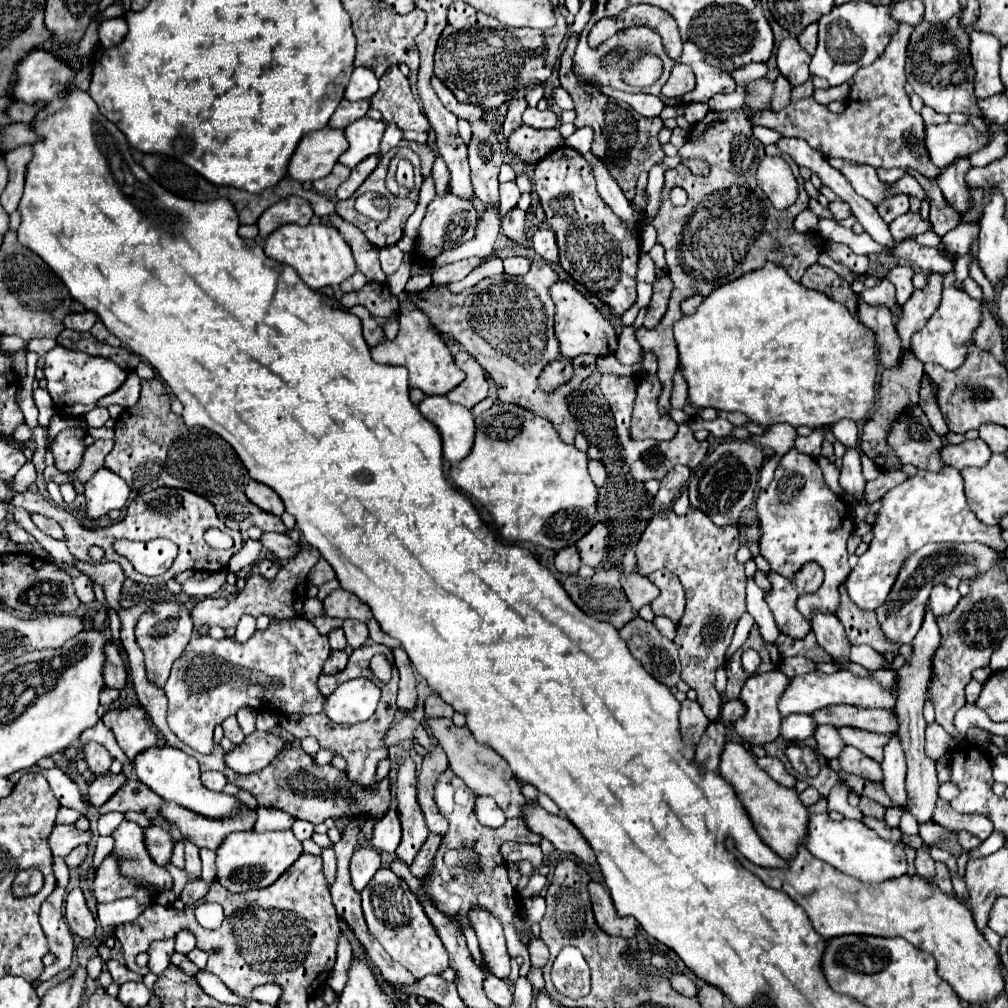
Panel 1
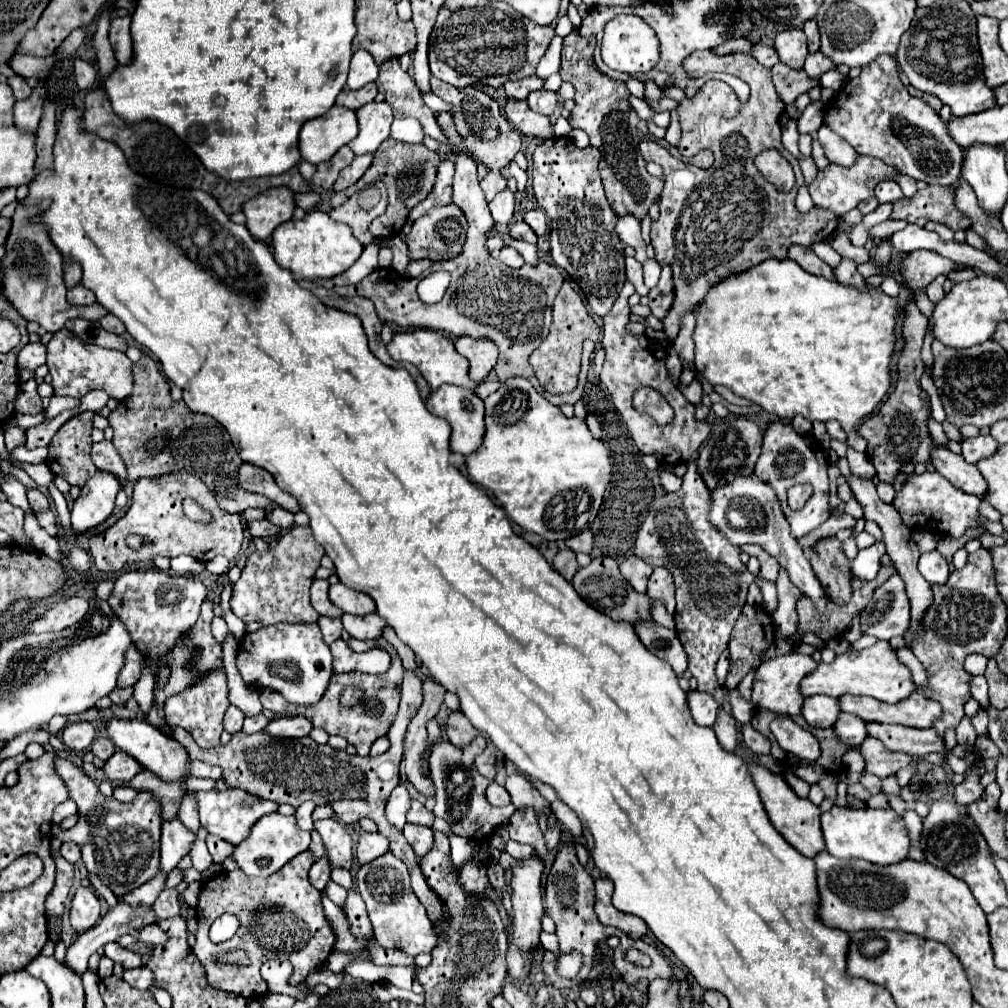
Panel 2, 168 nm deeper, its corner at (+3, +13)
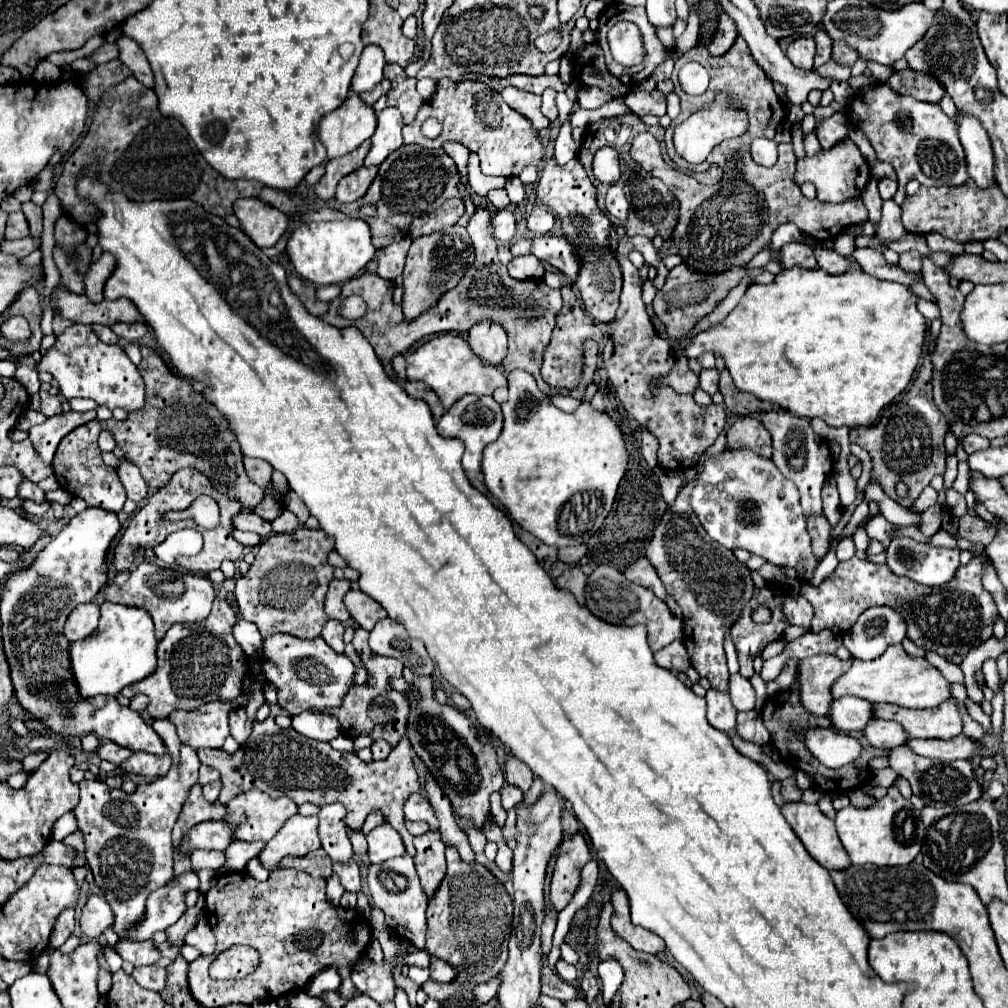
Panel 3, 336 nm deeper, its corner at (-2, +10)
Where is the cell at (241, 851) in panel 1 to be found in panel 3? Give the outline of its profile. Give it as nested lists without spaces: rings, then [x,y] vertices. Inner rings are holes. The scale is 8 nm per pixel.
[[[295,814],[265,846],[265,850],[259,854],[259,860],[267,870],[275,870],[285,856],[305,856],[307,852],[321,848],[317,826],[317,816]]]

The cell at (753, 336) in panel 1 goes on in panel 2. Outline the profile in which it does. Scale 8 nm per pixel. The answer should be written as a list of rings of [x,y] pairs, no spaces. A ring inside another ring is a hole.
[[[768,259],[756,267],[750,267],[748,271],[742,271],[740,275],[730,275],[728,279],[722,279],[710,287],[708,295],[704,297],[704,303],[700,303],[696,311],[696,329],[692,335],[696,343],[694,371],[702,375],[710,385],[722,385],[730,389],[734,395],[760,405],[766,413],[778,415],[780,419],[792,419],[794,415],[800,415],[800,413],[808,421],[836,419],[842,425],[842,429],[848,433],[848,429],[854,429],[854,425],[862,417],[868,417],[876,409],[876,405],[882,401],[882,397],[890,389],[890,355],[894,351],[894,325],[896,325],[896,303],[892,297],[888,297],[880,289],[870,289],[866,293],[860,293],[836,281],[810,275],[798,263],[790,259],[784,259],[784,261]]]

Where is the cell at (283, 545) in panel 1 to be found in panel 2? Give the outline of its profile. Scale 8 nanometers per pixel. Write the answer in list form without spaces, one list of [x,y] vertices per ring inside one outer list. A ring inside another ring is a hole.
[[[262,519],[262,521],[254,521],[248,525],[250,529],[250,535],[252,537],[262,537],[262,539],[270,539],[270,537],[276,537],[282,533],[282,529],[274,523],[270,523],[268,519]]]

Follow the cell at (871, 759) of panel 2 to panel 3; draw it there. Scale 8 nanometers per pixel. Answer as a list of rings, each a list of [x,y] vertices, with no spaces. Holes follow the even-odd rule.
[[[899,746],[897,750],[891,750],[889,762],[891,762],[891,768],[899,776],[909,780],[913,794],[921,796],[927,806],[937,806],[937,808],[955,806],[955,808],[961,808],[961,806],[965,806],[973,800],[979,800],[983,796],[983,788],[979,786],[969,760],[953,760],[953,762],[931,760],[931,758],[923,758],[923,756],[913,754],[913,750],[909,750],[909,746]]]

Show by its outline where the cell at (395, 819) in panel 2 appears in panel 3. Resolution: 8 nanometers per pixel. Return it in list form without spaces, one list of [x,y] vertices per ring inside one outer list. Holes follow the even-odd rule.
[[[421,794],[409,796],[409,802],[405,804],[405,818],[407,820],[425,820],[433,832],[439,830],[439,822],[437,822],[431,802]]]

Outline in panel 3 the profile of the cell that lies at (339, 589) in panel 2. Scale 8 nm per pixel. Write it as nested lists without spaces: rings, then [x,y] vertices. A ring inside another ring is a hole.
[[[349,590],[349,594],[345,596],[345,606],[351,612],[351,618],[357,620],[359,626],[363,626],[367,632],[373,630],[377,620],[387,616],[385,608],[373,598],[365,596],[361,590]]]

